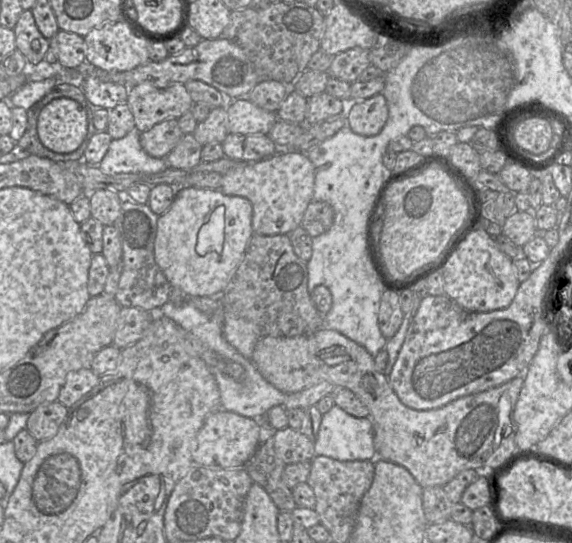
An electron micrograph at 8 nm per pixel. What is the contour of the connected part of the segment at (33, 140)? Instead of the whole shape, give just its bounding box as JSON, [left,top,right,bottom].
[17,101,103,161]

